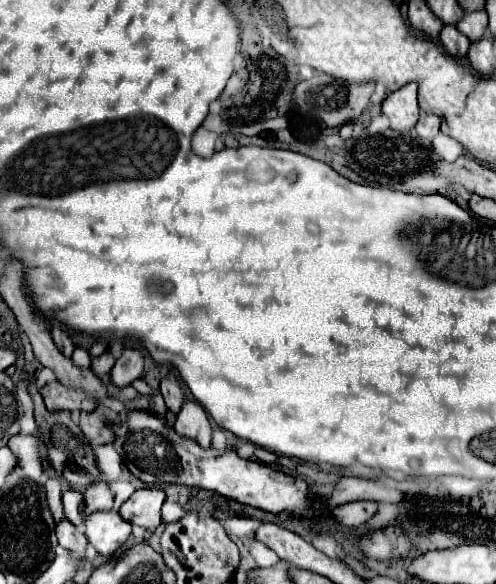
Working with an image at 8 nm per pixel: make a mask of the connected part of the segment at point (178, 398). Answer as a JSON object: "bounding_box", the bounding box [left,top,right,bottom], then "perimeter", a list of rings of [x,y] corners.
{"bounding_box":[160,372,184,414],"perimeter":[[[172,372],[162,378],[162,382],[160,382],[160,392],[162,392],[162,396],[164,396],[164,402],[166,402],[168,410],[172,410],[172,412],[176,414],[176,412],[180,410],[180,406],[182,406],[184,394],[182,394],[182,388],[180,388],[178,378],[176,378]]]}

